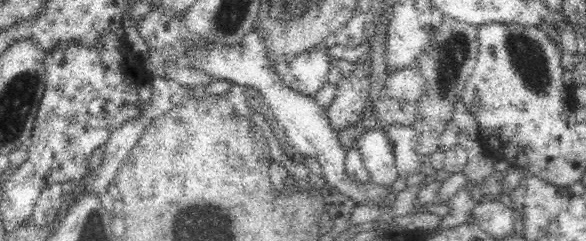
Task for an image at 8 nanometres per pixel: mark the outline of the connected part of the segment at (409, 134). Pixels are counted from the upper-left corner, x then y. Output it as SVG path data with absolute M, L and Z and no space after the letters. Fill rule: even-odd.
M400 125L386 126L384 130L390 137L398 175L407 177L414 173L424 172L420 167L422 161L416 150L415 130L411 126Z

